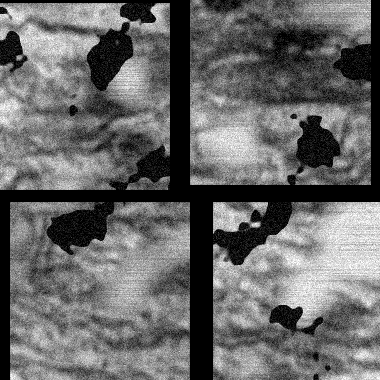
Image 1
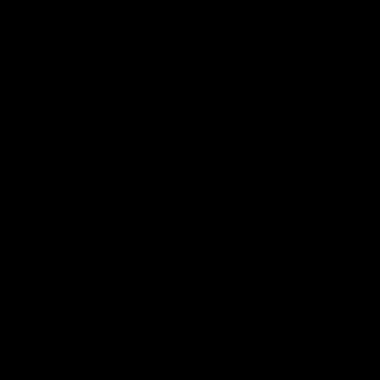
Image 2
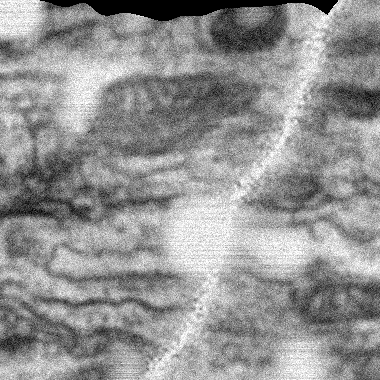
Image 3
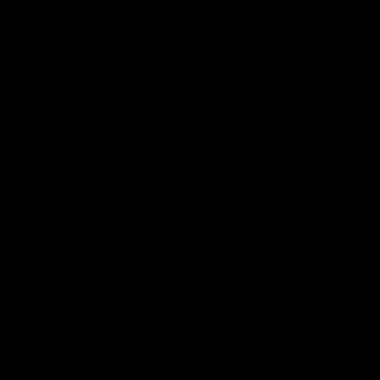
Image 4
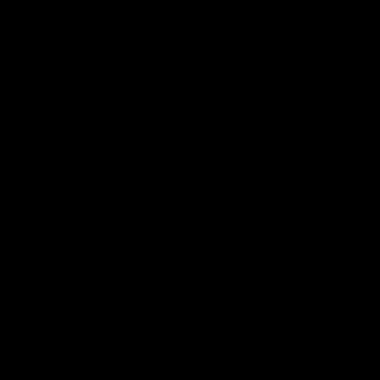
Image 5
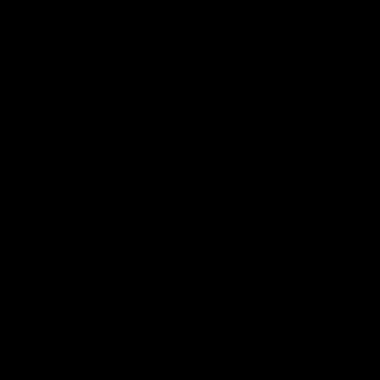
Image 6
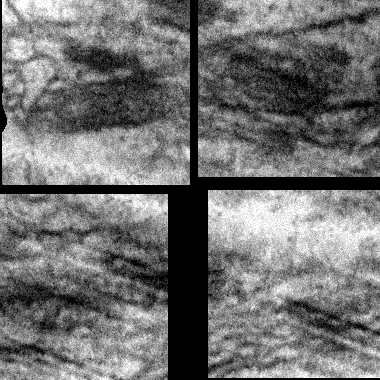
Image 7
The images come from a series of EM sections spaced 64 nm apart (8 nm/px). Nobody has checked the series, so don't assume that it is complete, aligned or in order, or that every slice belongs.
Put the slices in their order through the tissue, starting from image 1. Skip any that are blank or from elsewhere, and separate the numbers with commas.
1, 7, 3

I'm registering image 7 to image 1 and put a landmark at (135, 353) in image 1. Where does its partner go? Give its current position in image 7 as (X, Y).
(82, 367)

